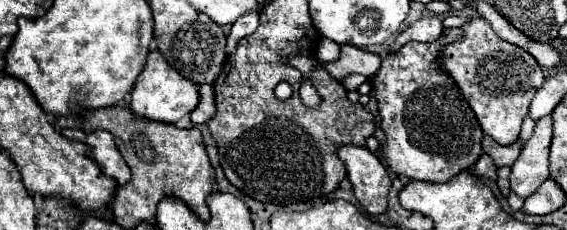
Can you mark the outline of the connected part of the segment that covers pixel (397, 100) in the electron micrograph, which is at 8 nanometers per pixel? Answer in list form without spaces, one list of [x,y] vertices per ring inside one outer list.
[[[446,29],[444,35],[434,43],[410,41],[398,53],[384,57],[378,73],[370,79],[370,83],[376,91],[374,97],[378,101],[378,109],[380,109],[380,117],[382,117],[382,129],[384,129],[384,135],[386,135],[382,151],[386,151],[388,165],[398,177],[404,177],[404,179],[410,179],[410,181],[418,179],[418,181],[442,183],[442,181],[448,181],[454,175],[470,169],[478,161],[478,157],[482,155],[480,141],[482,141],[484,133],[482,133],[472,109],[464,101],[460,89],[456,87],[456,83],[446,73],[440,73],[438,63],[436,63],[440,49],[448,41],[458,41],[460,35],[462,35],[460,29]]]

